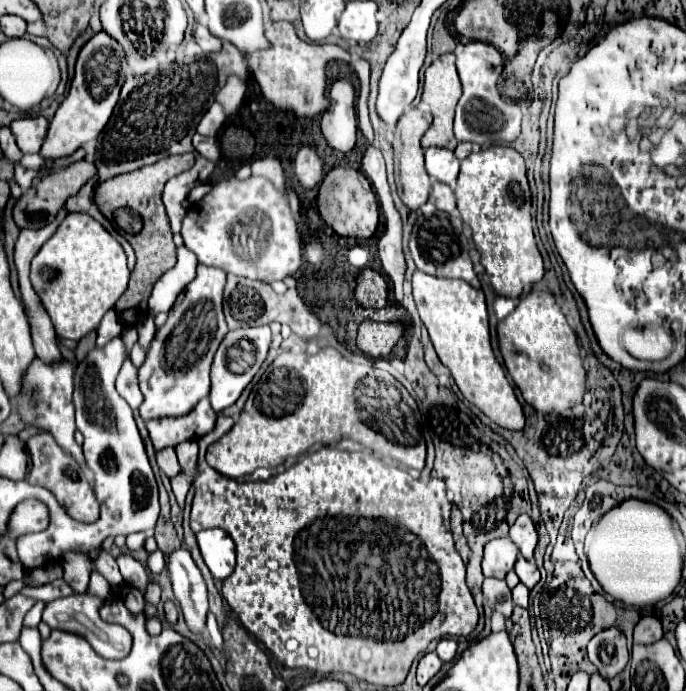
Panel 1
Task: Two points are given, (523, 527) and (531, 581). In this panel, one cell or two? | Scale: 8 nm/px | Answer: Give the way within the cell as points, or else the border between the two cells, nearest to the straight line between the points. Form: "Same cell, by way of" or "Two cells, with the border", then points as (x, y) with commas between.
Two cells, with the border (520, 554), (524, 556), (526, 560), (533, 560)

